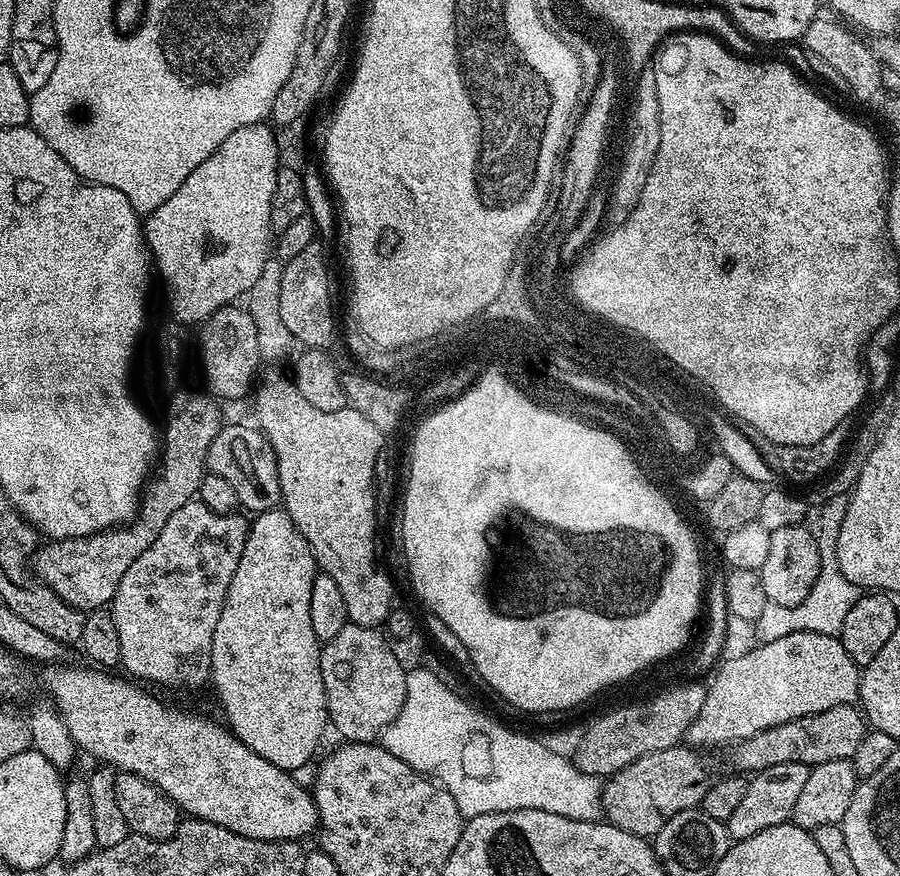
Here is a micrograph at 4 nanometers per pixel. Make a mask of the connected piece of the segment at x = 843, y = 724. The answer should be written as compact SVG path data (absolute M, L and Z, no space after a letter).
M850 704L830 706L830 710L822 710L813 716L803 716L782 726L770 726L770 730L762 730L731 745L732 764L736 767L733 769L740 774L755 774L767 767L786 762L811 766L822 762L851 760L858 746L862 746L865 731L866 721L859 707Z

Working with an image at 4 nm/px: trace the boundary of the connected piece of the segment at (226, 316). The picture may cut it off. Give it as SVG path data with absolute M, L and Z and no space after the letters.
M229 306L219 308L209 320L203 321L200 330L200 364L204 367L204 380L209 388L207 391L221 401L242 399L248 387L250 392L262 366L255 319L247 307Z

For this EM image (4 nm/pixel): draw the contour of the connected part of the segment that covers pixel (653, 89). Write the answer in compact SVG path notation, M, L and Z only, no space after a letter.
M646 66L639 71L634 96L634 108L628 122L628 140L626 154L622 160L618 174L614 176L613 187L605 211L605 219L609 225L616 227L629 217L632 208L640 200L642 187L657 157L658 145L661 141L661 111L658 105L658 90L654 70Z

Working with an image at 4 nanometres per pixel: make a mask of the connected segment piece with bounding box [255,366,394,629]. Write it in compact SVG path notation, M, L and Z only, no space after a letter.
M272 366L259 377L256 392L256 408L260 411L258 427L276 455L278 482L283 511L294 522L294 526L306 538L316 559L319 571L330 574L334 583L342 589L346 602L346 614L351 623L367 628L379 629L392 613L392 580L386 569L380 565L376 553L376 487L375 464L386 452L386 438L378 434L374 422L362 418L353 408L337 412L318 410L310 406L302 394L298 394L293 377L279 372Z

